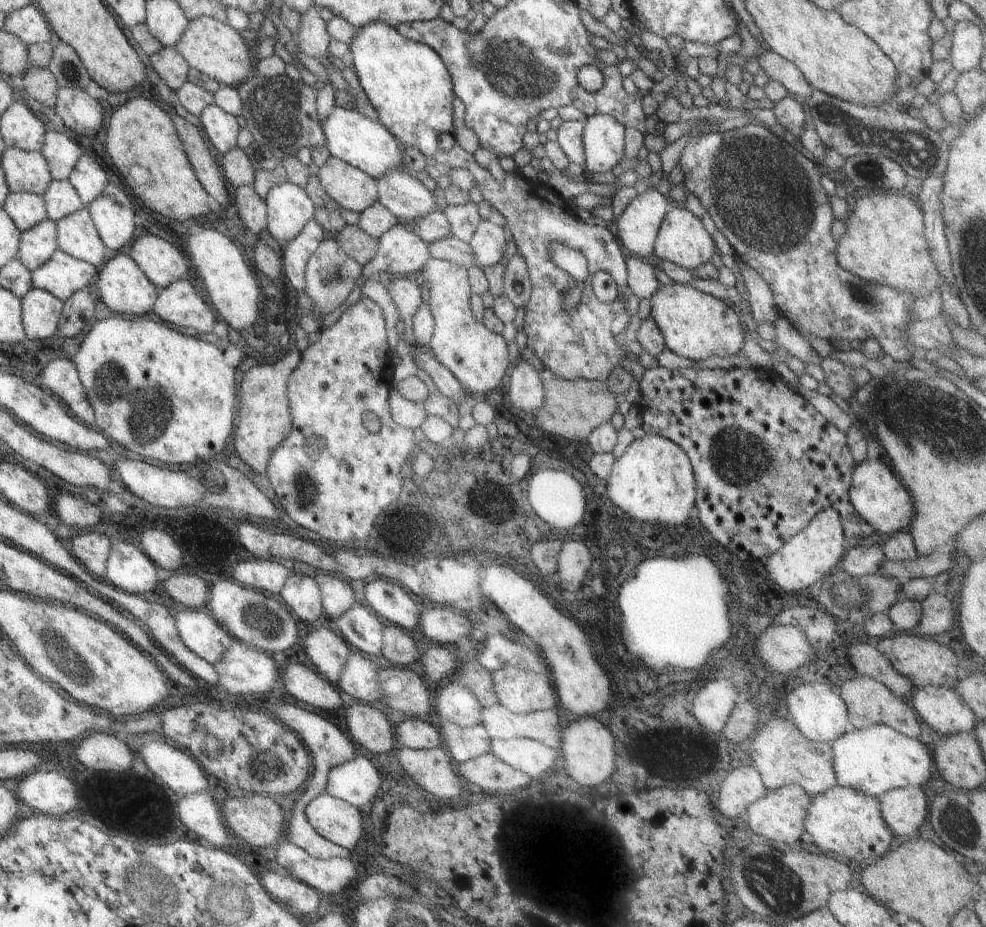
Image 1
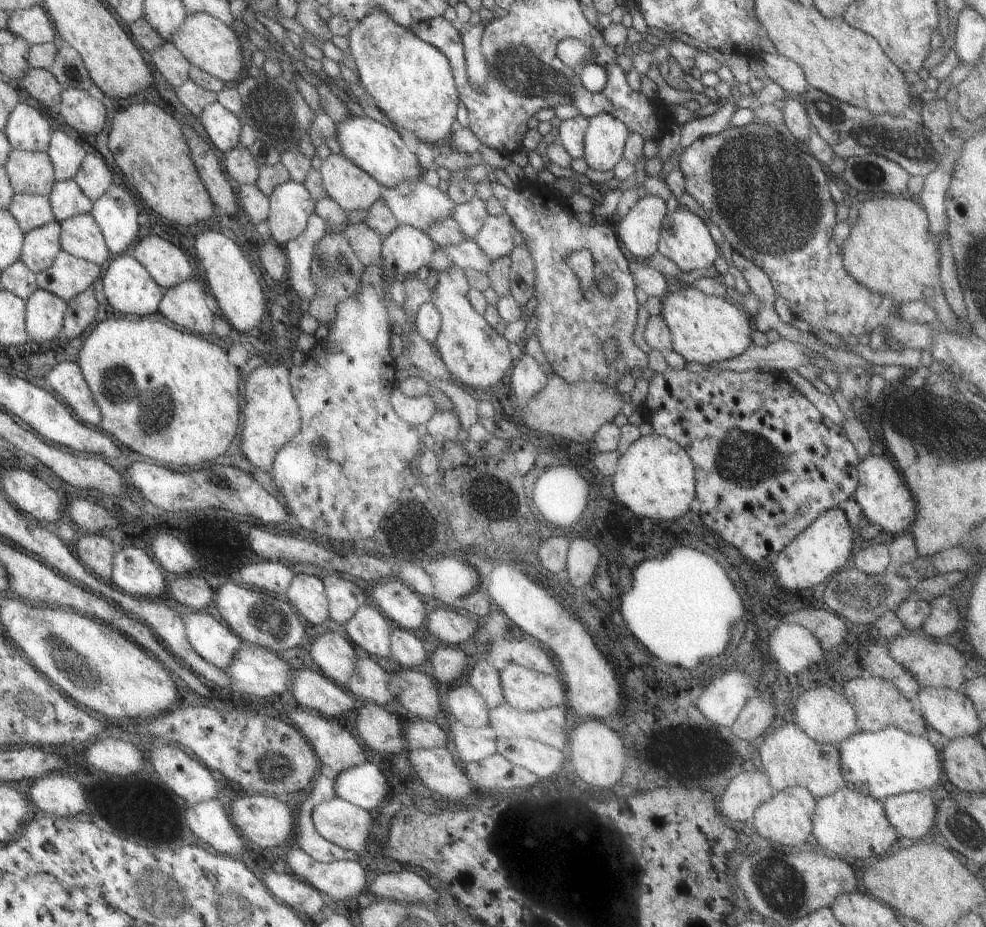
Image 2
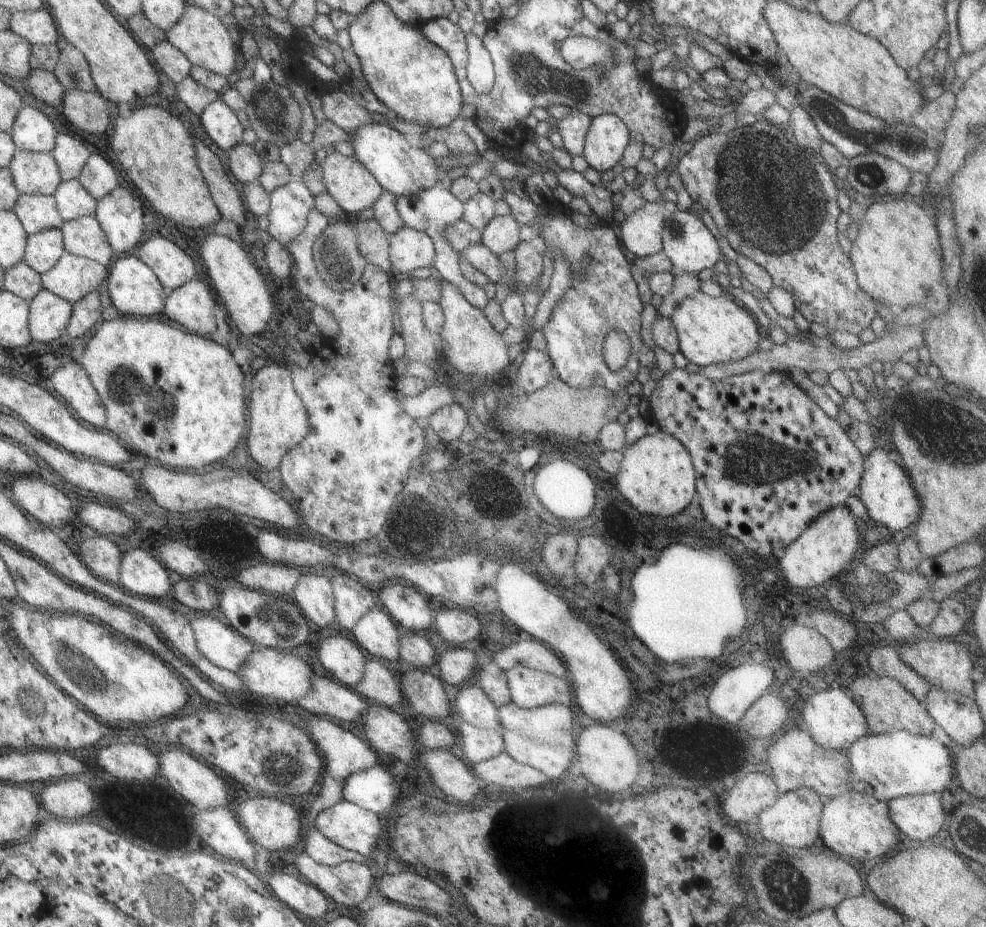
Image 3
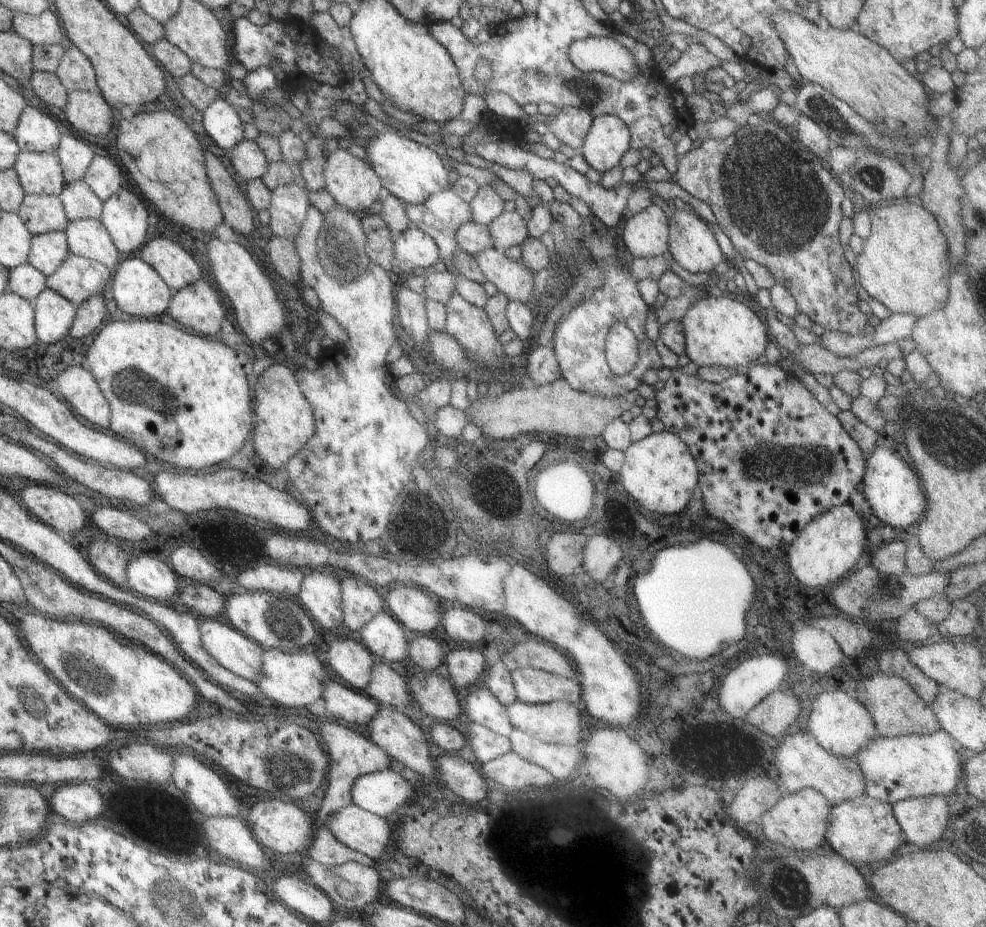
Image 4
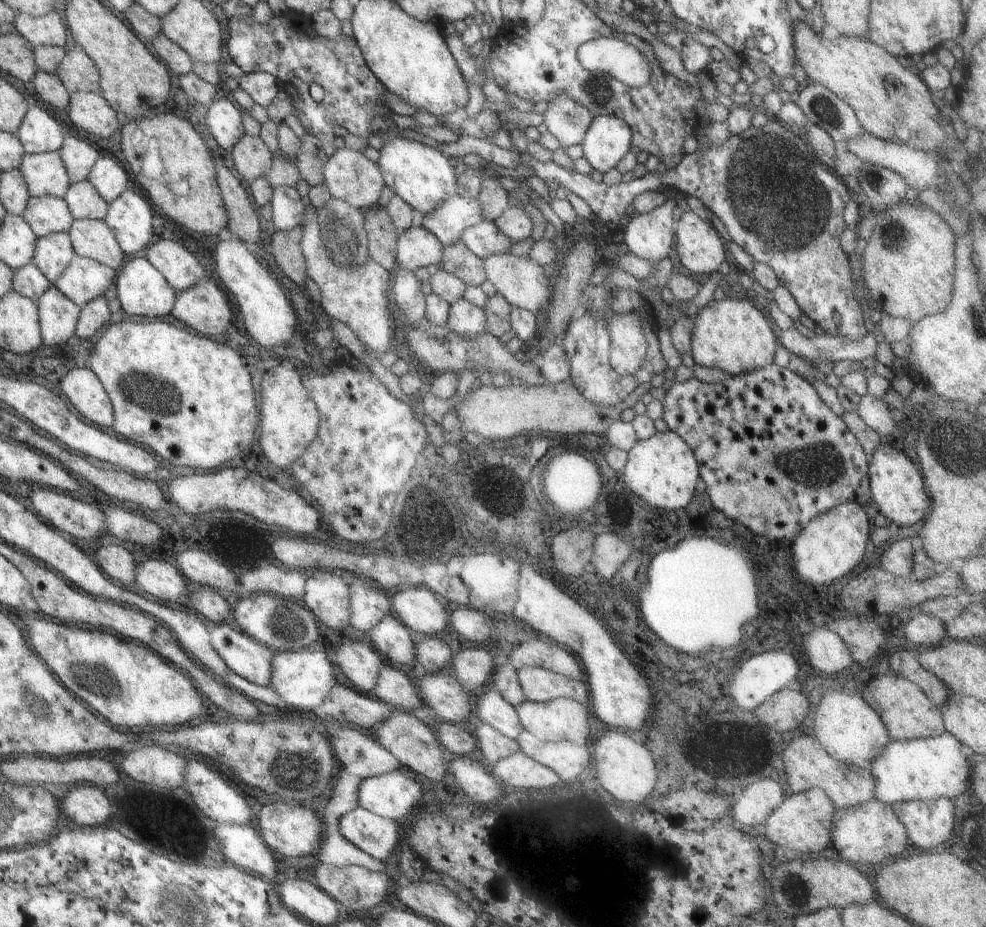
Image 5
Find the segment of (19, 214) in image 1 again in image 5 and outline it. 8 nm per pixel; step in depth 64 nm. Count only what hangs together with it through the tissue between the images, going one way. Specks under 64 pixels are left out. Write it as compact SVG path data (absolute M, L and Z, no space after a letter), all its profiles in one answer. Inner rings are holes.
M51 195L30 196L20 217L36 237L67 232L74 221L63 199Z

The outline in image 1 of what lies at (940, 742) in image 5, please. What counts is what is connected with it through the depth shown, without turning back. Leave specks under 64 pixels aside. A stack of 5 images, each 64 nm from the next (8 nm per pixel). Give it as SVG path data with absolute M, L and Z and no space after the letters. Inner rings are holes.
M873 725L833 740L833 772L842 787L861 791L872 797L879 797L891 789L920 787L931 779L932 753L918 738L895 732L885 725Z

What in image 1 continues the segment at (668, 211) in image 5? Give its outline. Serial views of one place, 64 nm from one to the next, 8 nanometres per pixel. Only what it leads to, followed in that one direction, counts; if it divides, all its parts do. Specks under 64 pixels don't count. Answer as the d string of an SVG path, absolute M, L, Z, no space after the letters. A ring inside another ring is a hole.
M657 189L635 195L611 224L619 245L645 260L652 253L653 241L669 207Z

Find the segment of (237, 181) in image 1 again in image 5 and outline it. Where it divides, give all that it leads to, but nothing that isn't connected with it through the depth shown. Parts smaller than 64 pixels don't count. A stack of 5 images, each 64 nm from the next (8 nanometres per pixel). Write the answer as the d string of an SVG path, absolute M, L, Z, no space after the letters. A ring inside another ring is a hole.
M244 135L229 154L233 167L245 180L263 177L271 168L272 156L259 136Z

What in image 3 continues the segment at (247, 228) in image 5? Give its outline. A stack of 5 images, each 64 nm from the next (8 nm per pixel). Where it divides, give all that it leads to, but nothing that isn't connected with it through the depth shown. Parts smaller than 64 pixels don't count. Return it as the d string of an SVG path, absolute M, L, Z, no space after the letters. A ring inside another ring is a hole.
M192 140L192 143L194 144L199 170L211 198L220 212L220 218L231 220L237 226L243 226L247 212L241 196L229 180L227 172L219 163L217 156L207 146L204 146L198 140Z

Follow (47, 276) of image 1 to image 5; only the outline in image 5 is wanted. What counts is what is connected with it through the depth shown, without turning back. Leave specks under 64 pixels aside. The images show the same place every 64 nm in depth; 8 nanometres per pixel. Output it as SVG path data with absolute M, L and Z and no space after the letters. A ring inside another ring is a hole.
M75 255L53 285L73 304L82 307L99 295L109 295L117 272L96 260Z

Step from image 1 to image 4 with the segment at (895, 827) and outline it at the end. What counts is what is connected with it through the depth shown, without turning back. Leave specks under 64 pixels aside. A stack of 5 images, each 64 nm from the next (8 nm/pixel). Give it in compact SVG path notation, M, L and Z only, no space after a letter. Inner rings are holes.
M931 795L901 799L891 805L891 810L894 819L901 829L903 840L908 846L911 845L913 848L915 848L915 846L917 846L917 848L919 848L919 846L929 846L929 844L933 844L935 840L939 840L943 834L950 832L945 828L949 810L947 809L947 802L944 796Z

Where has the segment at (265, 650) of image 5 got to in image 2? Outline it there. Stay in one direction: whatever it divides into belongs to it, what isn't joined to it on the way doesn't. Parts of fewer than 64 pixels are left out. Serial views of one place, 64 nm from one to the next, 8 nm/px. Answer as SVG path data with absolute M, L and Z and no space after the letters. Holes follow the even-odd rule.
M185 612L180 619L191 648L214 667L224 669L242 648L244 642L211 614Z

